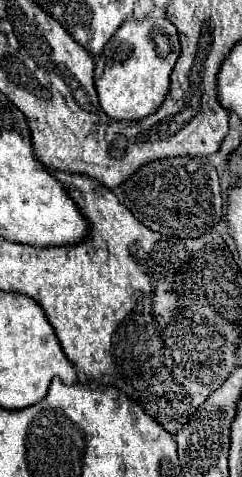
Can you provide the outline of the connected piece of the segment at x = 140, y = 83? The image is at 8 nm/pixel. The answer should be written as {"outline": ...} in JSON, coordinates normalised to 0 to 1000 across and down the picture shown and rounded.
{"outline":[[[525,40],[442,86],[393,132],[393,187],[417,229],[483,254],[591,249],[649,229],[698,195],[698,157],[740,119],[731,61],[682,40]]]}

